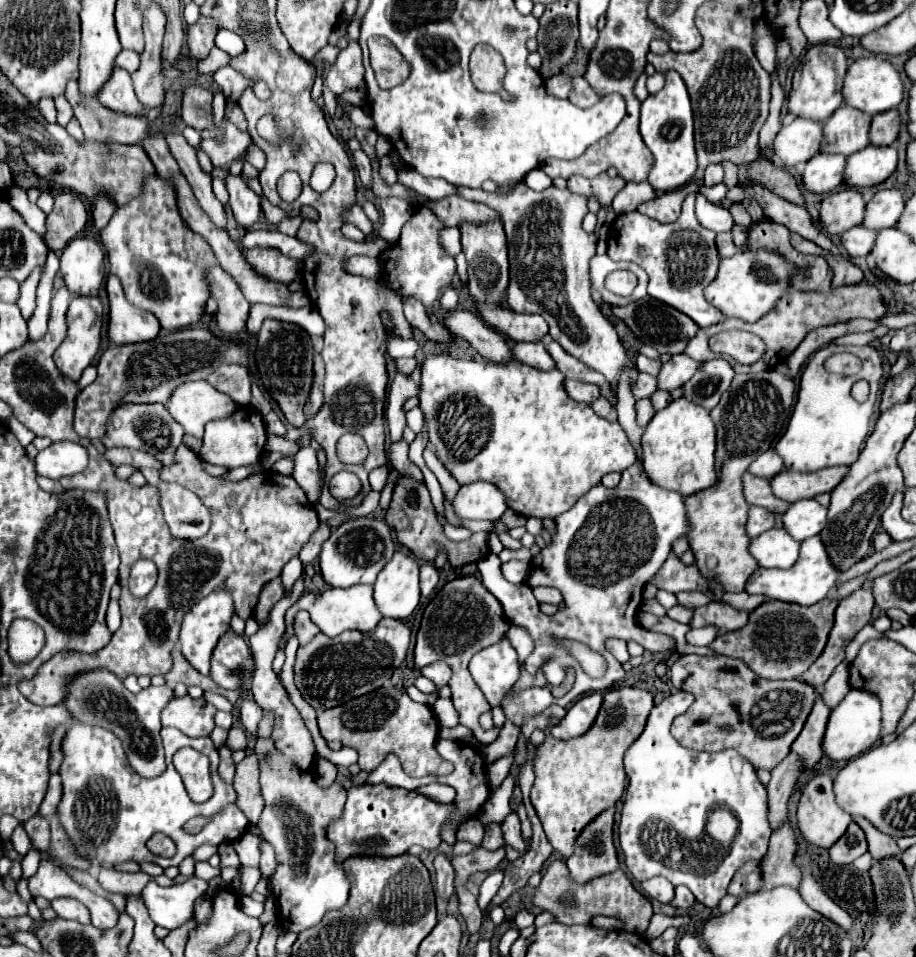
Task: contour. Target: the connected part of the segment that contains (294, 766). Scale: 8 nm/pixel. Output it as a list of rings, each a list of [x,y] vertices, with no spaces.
[[[296,591],[292,597],[282,597],[268,613],[266,623],[258,627],[254,635],[250,635],[250,651],[256,661],[256,673],[252,679],[252,695],[254,701],[262,707],[266,715],[272,715],[272,733],[266,739],[256,739],[256,757],[260,763],[260,787],[262,787],[262,797],[264,797],[264,811],[260,815],[258,827],[262,831],[262,837],[276,849],[276,871],[270,877],[270,891],[276,897],[278,903],[278,925],[286,931],[300,933],[304,929],[310,929],[322,921],[322,917],[328,911],[340,909],[348,901],[348,877],[342,871],[340,865],[334,861],[336,849],[332,849],[332,841],[326,837],[326,827],[340,817],[346,801],[346,789],[340,783],[332,783],[330,787],[320,787],[314,777],[314,761],[316,761],[316,749],[310,731],[306,729],[300,713],[296,707],[290,703],[284,687],[278,681],[278,675],[272,671],[272,661],[278,651],[278,643],[284,635],[284,611],[298,599]]]

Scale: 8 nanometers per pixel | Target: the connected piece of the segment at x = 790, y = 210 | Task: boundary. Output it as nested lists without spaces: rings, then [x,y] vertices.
[[[752,185],[752,187],[734,187],[728,193],[730,201],[742,201],[744,197],[752,197],[762,205],[764,217],[786,225],[792,233],[798,233],[810,241],[814,241],[816,245],[820,245],[826,251],[832,251],[834,245],[830,241],[828,235],[824,235],[820,229],[814,227],[810,215],[806,213],[804,207],[788,203],[786,199],[780,199],[778,195],[774,195],[772,191],[768,191],[766,187],[760,185]]]

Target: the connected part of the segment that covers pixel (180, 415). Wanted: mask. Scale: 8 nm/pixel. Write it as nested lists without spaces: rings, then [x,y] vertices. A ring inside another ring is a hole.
[[[190,381],[172,393],[166,407],[186,433],[202,437],[208,421],[230,417],[240,405],[232,397],[216,391],[208,381]]]

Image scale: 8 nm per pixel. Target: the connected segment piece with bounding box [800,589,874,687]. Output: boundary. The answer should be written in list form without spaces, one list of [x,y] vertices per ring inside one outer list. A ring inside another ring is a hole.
[[[860,589],[860,591],[854,591],[848,597],[844,597],[836,609],[834,627],[830,631],[822,657],[818,657],[800,679],[804,679],[806,683],[810,683],[814,687],[822,687],[826,683],[826,679],[832,675],[832,671],[842,663],[846,645],[856,637],[856,633],[866,623],[870,623],[872,607],[874,607],[872,591]]]

